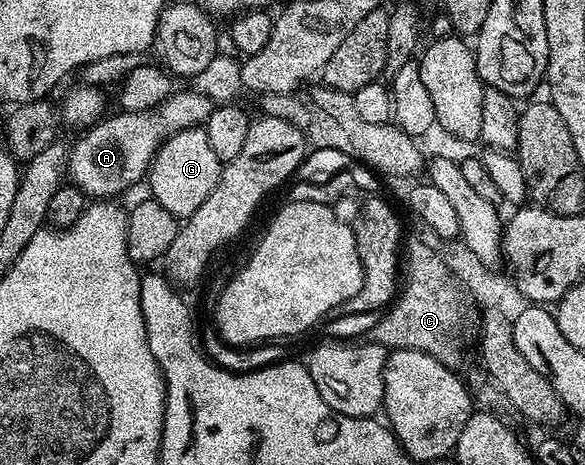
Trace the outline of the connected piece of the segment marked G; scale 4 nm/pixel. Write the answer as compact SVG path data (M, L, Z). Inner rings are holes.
M193 126L178 131L161 142L151 162L150 197L175 218L186 220L190 214L197 212L197 208L201 208L201 204L205 204L205 200L209 200L209 194L217 188L220 169L219 157L209 145L206 129Z

